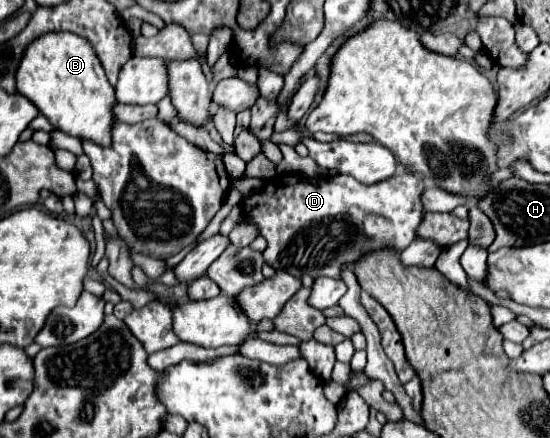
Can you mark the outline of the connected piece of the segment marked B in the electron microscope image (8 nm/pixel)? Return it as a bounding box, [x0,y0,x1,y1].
[17,33,117,147]

